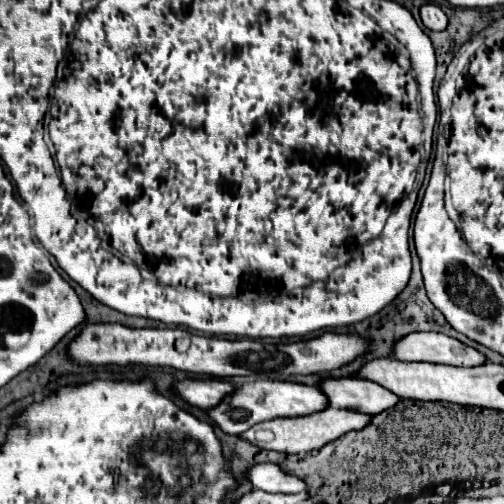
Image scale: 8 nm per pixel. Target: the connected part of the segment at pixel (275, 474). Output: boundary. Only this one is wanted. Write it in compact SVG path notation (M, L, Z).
M270 462L268 464L256 464L248 474L250 474L254 488L264 490L264 492L298 494L298 492L308 490L308 486L300 478L284 472L278 464L270 464Z

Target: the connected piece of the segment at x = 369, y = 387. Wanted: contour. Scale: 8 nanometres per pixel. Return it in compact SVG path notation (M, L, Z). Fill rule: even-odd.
M328 378L320 384L320 388L328 392L332 408L356 410L370 416L394 408L394 404L400 402L396 394L364 378Z

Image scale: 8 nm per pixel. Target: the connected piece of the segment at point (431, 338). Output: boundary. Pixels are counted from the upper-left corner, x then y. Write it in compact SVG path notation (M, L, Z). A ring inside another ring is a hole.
M412 332L396 342L394 358L402 362L432 362L448 366L480 366L486 356L456 338L436 332Z

